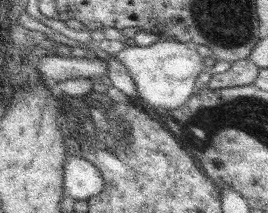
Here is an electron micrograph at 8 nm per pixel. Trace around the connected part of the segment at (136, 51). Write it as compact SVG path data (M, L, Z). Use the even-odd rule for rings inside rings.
M162 40L148 46L130 43L117 54L119 59L130 69L139 88L139 98L144 106L168 110L181 109L200 91L198 78L206 72L206 60L198 52L196 44L175 40Z

